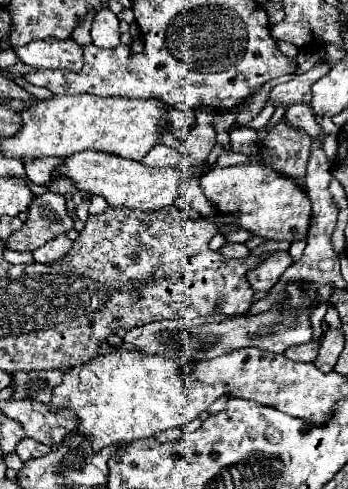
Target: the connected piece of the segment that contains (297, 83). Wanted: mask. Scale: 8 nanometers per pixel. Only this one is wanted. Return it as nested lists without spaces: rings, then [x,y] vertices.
[[[321,62],[321,64],[313,66],[309,72],[297,74],[289,82],[277,84],[271,92],[271,100],[275,102],[275,106],[283,106],[283,108],[287,108],[289,104],[295,104],[295,102],[309,104],[311,102],[311,86],[319,78],[323,78],[329,70],[331,70],[331,64]]]

